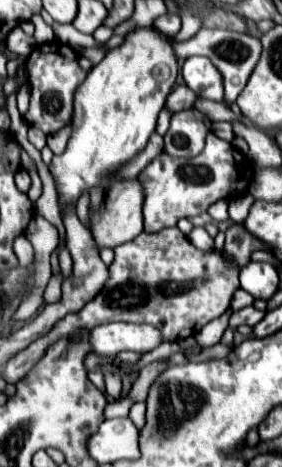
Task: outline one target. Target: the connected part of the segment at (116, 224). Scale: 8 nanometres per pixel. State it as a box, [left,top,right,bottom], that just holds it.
[91,179,143,249]

